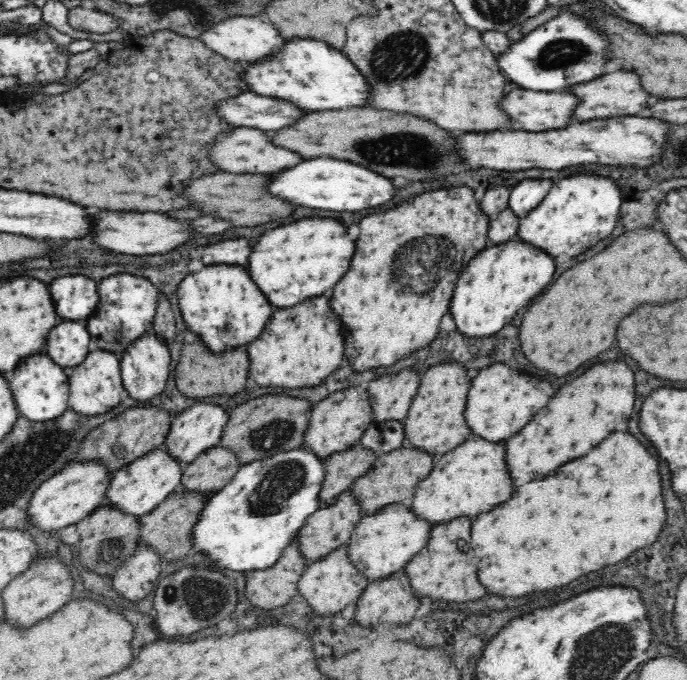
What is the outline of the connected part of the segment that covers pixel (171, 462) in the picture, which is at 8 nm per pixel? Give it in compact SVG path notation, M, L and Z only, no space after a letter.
M163 446L146 453L130 464L112 472L113 477L107 490L108 504L116 505L118 510L126 514L135 514L138 517L152 512L163 500L181 489L184 465L184 462L180 462L175 456L172 456Z

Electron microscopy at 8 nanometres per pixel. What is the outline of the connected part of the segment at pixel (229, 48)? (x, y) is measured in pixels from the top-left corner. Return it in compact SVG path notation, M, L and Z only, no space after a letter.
M262 15L256 16L228 16L202 32L198 39L210 50L227 57L230 60L242 61L244 64L252 64L260 58L266 58L268 54L276 54L280 50L284 39L278 30Z

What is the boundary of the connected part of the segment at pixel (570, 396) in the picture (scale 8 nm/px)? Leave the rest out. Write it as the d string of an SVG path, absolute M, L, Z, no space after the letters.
M604 362L586 370L582 376L564 384L548 406L524 426L516 436L506 440L508 470L514 486L530 482L530 476L548 476L568 460L588 454L612 430L632 416L634 406L634 372L624 362Z

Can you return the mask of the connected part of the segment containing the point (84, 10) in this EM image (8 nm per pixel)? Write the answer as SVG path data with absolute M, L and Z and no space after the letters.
M84 3L69 10L68 22L72 29L96 35L112 32L119 26L118 19L113 15L96 8L88 8Z

